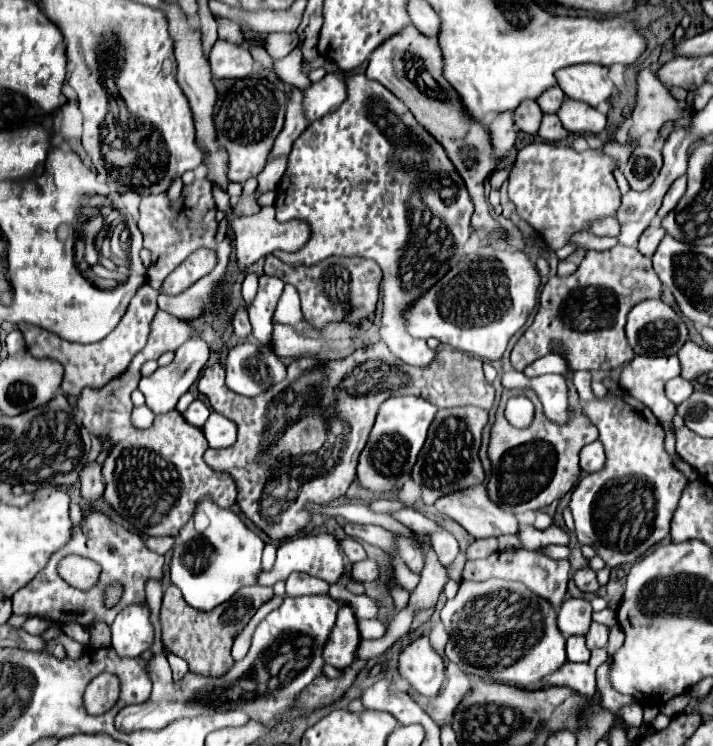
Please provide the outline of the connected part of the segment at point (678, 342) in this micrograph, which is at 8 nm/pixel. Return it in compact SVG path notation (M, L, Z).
M644 300L636 304L626 322L626 338L638 356L674 356L688 340L688 328L664 300Z

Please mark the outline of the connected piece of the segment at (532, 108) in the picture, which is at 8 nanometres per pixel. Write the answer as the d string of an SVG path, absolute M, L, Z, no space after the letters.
M524 100L514 110L514 122L526 134L536 134L538 126L540 126L540 120L542 120L542 110L536 104L536 100Z

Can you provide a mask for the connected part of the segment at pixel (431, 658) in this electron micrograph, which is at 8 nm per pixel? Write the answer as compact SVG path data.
M428 636L416 638L398 656L398 674L418 694L436 696L444 682L444 662L430 646Z

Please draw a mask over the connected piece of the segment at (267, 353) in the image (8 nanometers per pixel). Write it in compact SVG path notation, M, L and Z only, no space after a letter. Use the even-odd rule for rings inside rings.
M242 342L226 360L226 386L242 396L264 394L272 384L286 378L286 364L266 346Z

